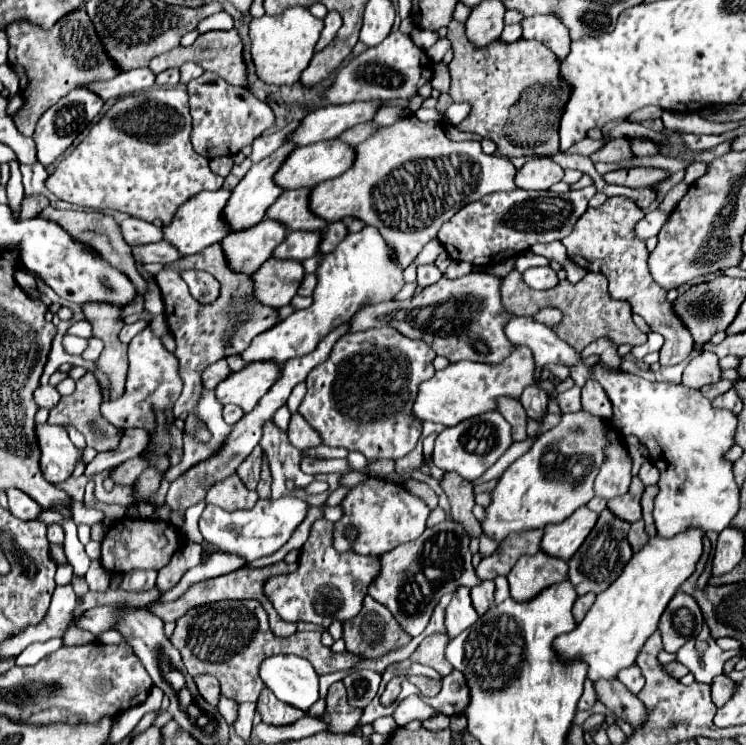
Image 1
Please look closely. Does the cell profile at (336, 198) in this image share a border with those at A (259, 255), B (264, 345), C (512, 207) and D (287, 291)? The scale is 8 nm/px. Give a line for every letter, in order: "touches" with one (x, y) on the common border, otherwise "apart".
A: apart
B: touches (381, 234)
C: touches (472, 202)
D: apart

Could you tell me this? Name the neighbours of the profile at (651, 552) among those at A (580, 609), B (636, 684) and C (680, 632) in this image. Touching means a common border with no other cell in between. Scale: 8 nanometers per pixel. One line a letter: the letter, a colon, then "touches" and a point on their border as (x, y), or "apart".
A: touches (588, 610)
B: touches (625, 669)
C: touches (665, 609)

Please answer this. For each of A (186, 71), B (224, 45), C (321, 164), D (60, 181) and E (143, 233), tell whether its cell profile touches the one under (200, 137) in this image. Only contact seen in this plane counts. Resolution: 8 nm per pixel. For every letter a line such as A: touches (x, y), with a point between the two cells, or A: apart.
A: touches (194, 78)
B: touches (225, 79)
C: apart
D: touches (192, 127)
E: apart

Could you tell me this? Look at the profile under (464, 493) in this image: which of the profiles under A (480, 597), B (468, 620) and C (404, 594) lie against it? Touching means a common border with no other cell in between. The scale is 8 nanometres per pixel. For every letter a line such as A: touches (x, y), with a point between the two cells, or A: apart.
A: apart
B: apart
C: touches (463, 528)

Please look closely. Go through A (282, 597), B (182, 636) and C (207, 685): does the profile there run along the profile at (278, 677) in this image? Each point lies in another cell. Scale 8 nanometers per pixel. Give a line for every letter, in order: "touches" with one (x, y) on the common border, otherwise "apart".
A: apart
B: touches (285, 653)
C: apart

